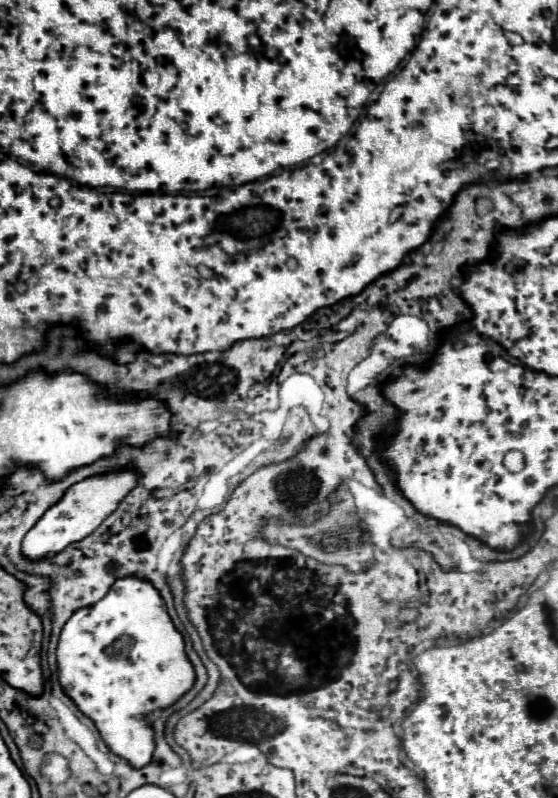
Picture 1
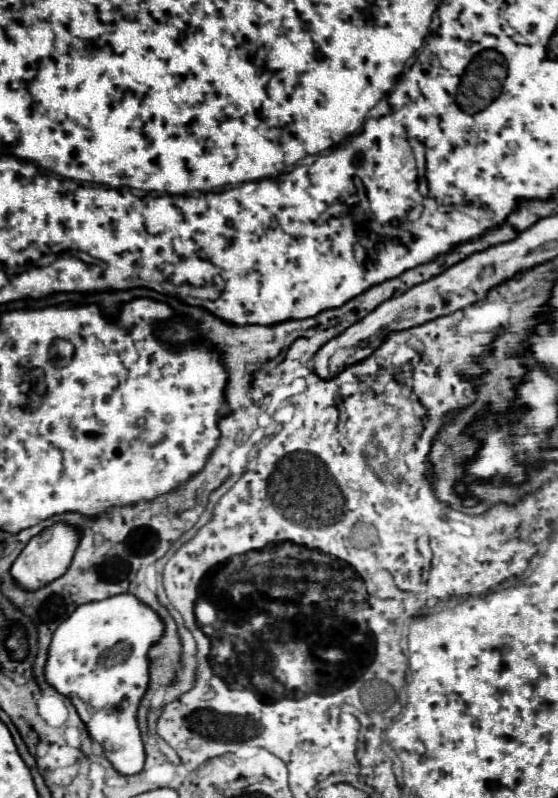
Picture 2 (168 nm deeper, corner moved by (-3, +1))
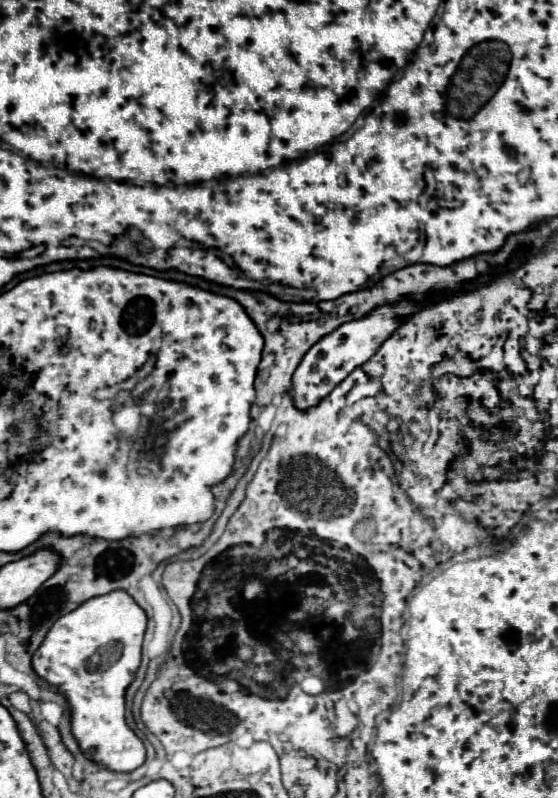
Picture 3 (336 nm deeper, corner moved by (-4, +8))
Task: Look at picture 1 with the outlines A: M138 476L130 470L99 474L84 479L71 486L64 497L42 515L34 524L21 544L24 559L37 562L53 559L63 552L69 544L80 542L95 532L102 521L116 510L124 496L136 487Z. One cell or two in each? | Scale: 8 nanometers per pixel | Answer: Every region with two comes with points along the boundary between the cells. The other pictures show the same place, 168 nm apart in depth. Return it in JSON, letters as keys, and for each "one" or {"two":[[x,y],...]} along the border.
{"A":"one"}

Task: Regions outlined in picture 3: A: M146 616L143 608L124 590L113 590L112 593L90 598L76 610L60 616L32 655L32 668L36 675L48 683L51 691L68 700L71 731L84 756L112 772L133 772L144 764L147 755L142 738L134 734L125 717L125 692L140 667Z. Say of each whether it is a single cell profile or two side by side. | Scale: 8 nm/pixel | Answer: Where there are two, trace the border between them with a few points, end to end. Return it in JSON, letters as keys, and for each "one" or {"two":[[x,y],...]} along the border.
{"A":"one"}

